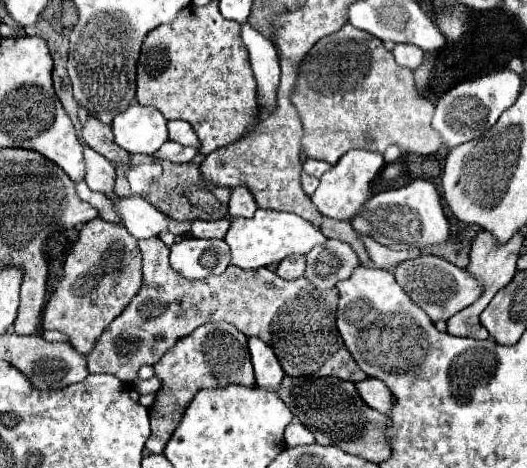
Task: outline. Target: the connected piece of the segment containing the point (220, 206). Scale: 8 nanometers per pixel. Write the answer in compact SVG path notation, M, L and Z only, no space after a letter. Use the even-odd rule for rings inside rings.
M159 161L159 181L155 177L151 183L145 185L143 189L143 199L151 201L155 209L165 213L167 217L175 221L195 221L195 219L205 219L205 221L215 221L227 217L227 203L229 203L229 189L213 187L207 191L203 187L205 179L199 173L197 165L189 163L171 163L171 161Z

